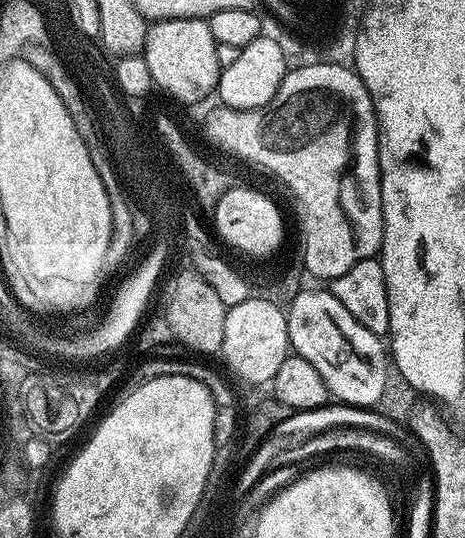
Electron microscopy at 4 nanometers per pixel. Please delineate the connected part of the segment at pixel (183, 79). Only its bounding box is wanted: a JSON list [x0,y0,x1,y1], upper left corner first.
[143,19,222,104]

